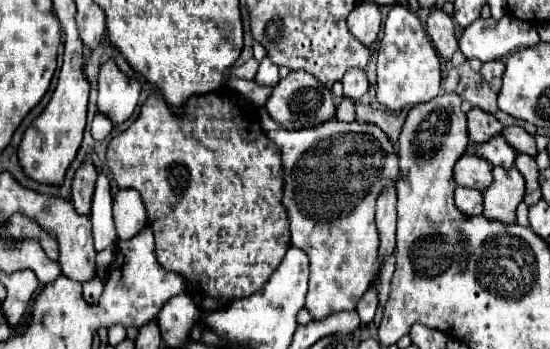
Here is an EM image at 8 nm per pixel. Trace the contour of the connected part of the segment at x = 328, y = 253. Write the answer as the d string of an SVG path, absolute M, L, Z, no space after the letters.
M336 119L320 123L314 129L304 127L298 131L280 129L280 125L268 125L268 137L274 139L282 151L284 163L284 205L290 217L292 245L300 247L310 257L310 283L304 307L312 319L324 319L338 311L356 309L356 303L370 287L378 273L379 236L375 221L375 206L382 187L398 175L398 155L388 137L370 123L340 123Z

